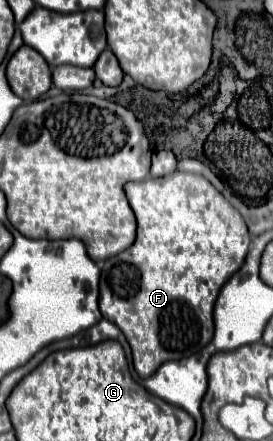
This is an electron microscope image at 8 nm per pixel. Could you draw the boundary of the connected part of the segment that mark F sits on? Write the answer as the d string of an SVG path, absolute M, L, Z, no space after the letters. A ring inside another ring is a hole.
M175 170L163 178L147 178L141 182L127 182L125 184L125 196L129 200L129 206L137 218L137 238L133 242L133 246L129 246L125 252L107 258L101 264L101 280L99 280L99 310L103 314L103 318L107 318L109 322L117 324L121 328L121 332L125 334L131 352L133 352L133 366L137 370L137 374L141 378L151 376L163 362L167 360L179 360L179 358L187 358L193 356L197 352L203 350L203 346L207 342L211 342L213 338L213 304L217 300L217 294L221 290L221 286L231 278L231 274L235 274L239 270L239 266L243 264L243 258L247 256L251 238L247 232L247 226L241 218L241 214L223 198L223 194L219 194L219 190L215 190L215 186L211 186L211 182L199 174L191 174L191 172L181 172Z

